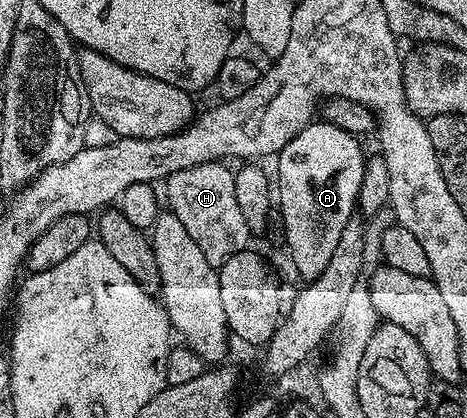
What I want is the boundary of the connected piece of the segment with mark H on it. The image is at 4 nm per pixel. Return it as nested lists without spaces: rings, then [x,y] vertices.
[[[214,161],[212,163],[201,163],[199,166],[193,166],[191,169],[183,169],[178,171],[178,173],[175,173],[173,175],[169,175],[168,178],[165,180],[163,187],[165,187],[165,195],[163,191],[163,197],[165,200],[165,197],[167,199],[167,203],[169,205],[168,210],[170,211],[170,214],[173,214],[175,217],[179,218],[179,221],[183,224],[183,229],[187,231],[188,234],[190,234],[191,239],[195,241],[195,245],[199,246],[199,249],[203,252],[203,257],[206,258],[207,263],[215,268],[220,268],[223,264],[226,263],[227,259],[231,256],[233,256],[235,253],[244,250],[248,246],[248,239],[251,239],[250,231],[245,223],[245,220],[242,216],[242,212],[239,208],[239,204],[235,198],[235,176],[234,172],[231,169],[227,169],[228,167],[226,164],[223,164],[219,161]]]

